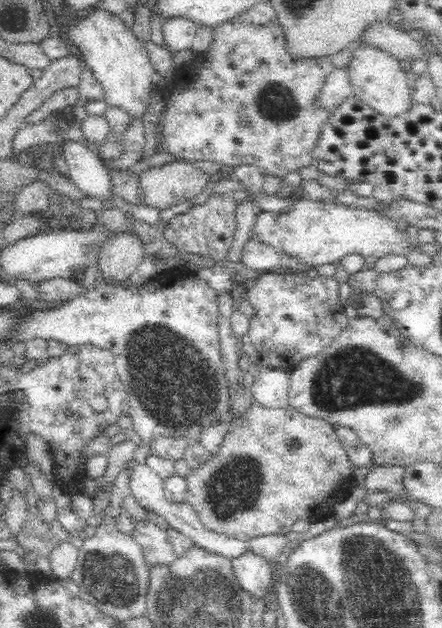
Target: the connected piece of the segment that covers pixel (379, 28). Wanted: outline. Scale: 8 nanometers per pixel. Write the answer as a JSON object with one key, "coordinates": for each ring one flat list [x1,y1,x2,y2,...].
{"coordinates":[[386,20,372,24,362,39,384,47,384,50,394,54,398,60,404,57,420,58,422,56,419,37,399,32,392,28]]}

